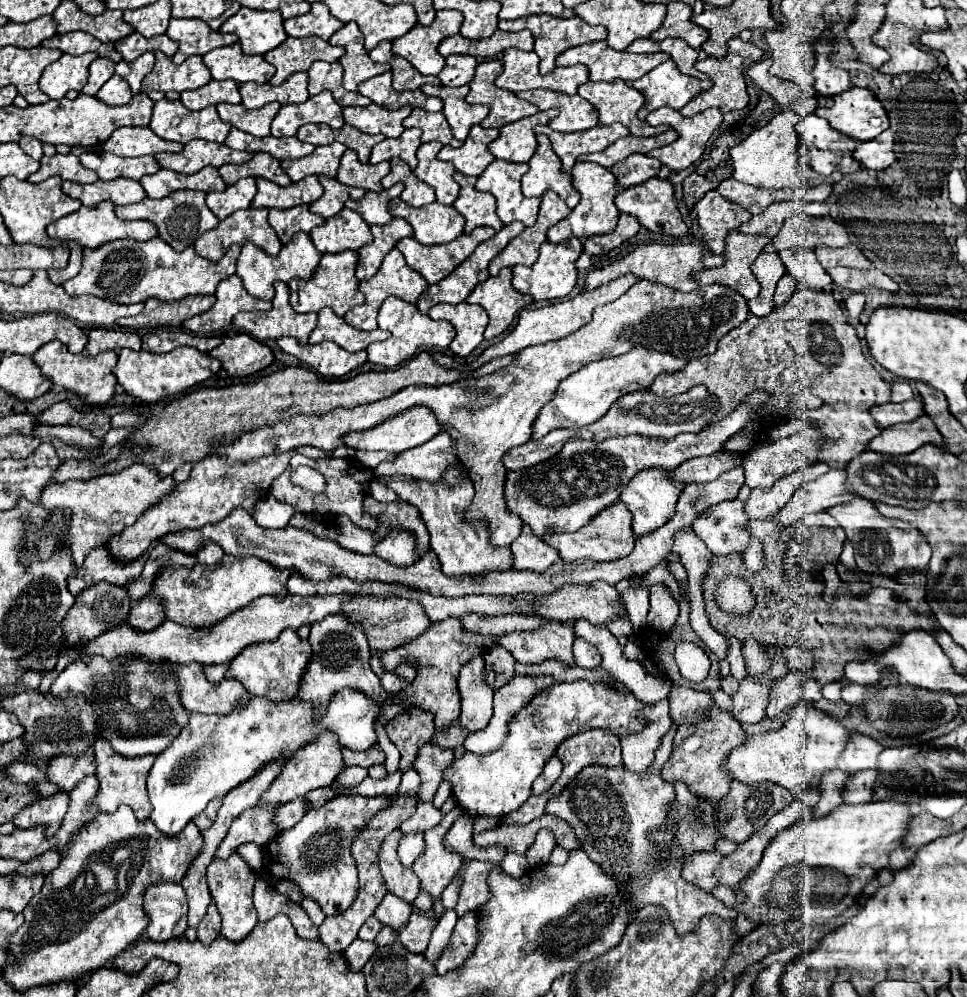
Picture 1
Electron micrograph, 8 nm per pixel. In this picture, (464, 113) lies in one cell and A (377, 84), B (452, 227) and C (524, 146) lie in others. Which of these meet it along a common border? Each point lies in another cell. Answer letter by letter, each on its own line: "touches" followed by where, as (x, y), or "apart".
A: touches (433, 96)
B: apart
C: apart

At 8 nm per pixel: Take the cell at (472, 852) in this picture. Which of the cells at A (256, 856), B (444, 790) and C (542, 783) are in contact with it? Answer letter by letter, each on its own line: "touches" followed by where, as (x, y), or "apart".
A: apart
B: apart
C: apart

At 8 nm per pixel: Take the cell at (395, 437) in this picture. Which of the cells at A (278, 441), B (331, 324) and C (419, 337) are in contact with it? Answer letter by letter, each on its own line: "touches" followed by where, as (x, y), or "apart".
A: touches (392, 416)
B: apart
C: apart

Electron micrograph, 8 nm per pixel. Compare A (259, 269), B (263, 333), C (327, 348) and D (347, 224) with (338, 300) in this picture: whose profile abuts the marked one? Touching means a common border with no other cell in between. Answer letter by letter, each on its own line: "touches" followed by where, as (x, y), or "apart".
A: touches (310, 276)
B: touches (292, 307)
C: apart
D: touches (339, 252)

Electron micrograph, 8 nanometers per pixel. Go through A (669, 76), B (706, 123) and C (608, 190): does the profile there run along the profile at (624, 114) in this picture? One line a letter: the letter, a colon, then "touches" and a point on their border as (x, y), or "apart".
A: touches (643, 101)
B: touches (657, 124)
C: apart

